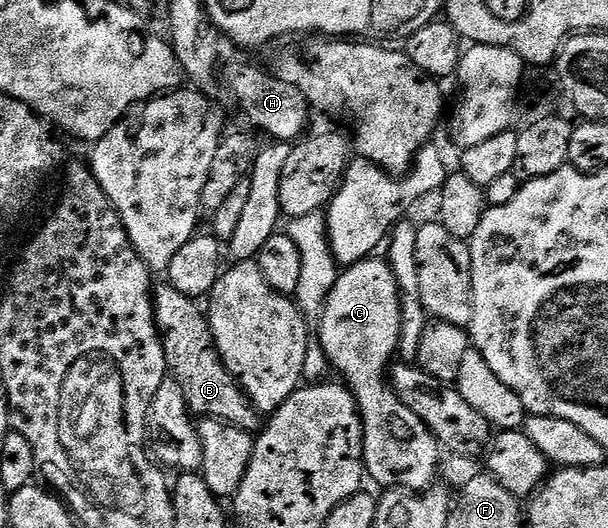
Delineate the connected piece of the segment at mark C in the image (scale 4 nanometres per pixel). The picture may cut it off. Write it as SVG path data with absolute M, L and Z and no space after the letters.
M376 258L362 259L352 266L345 266L337 274L334 289L318 316L318 338L331 370L344 375L343 382L356 399L360 420L364 426L364 466L370 479L381 483L381 488L384 489L420 493L433 482L432 470L435 472L441 462L442 448L428 426L417 415L410 413L410 409L406 409L406 405L402 405L392 391L390 364L397 358L399 345L399 287L387 258Z

